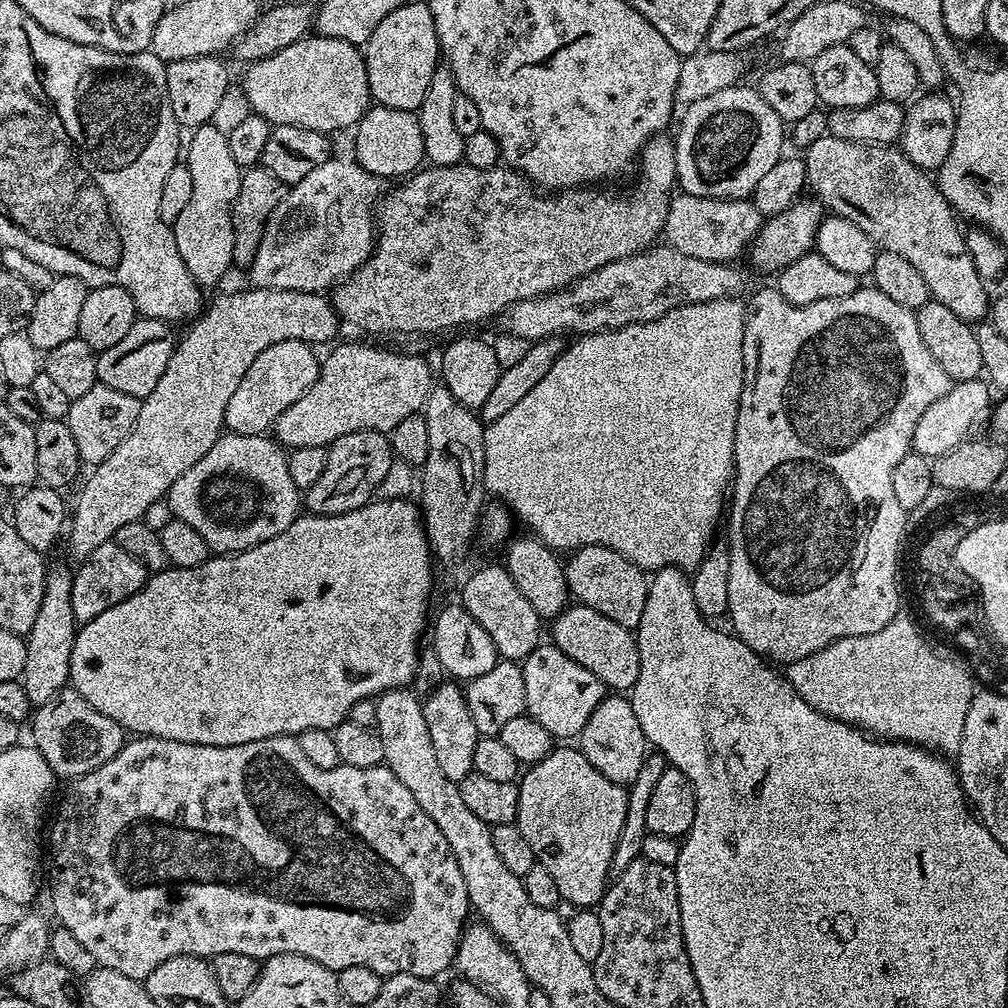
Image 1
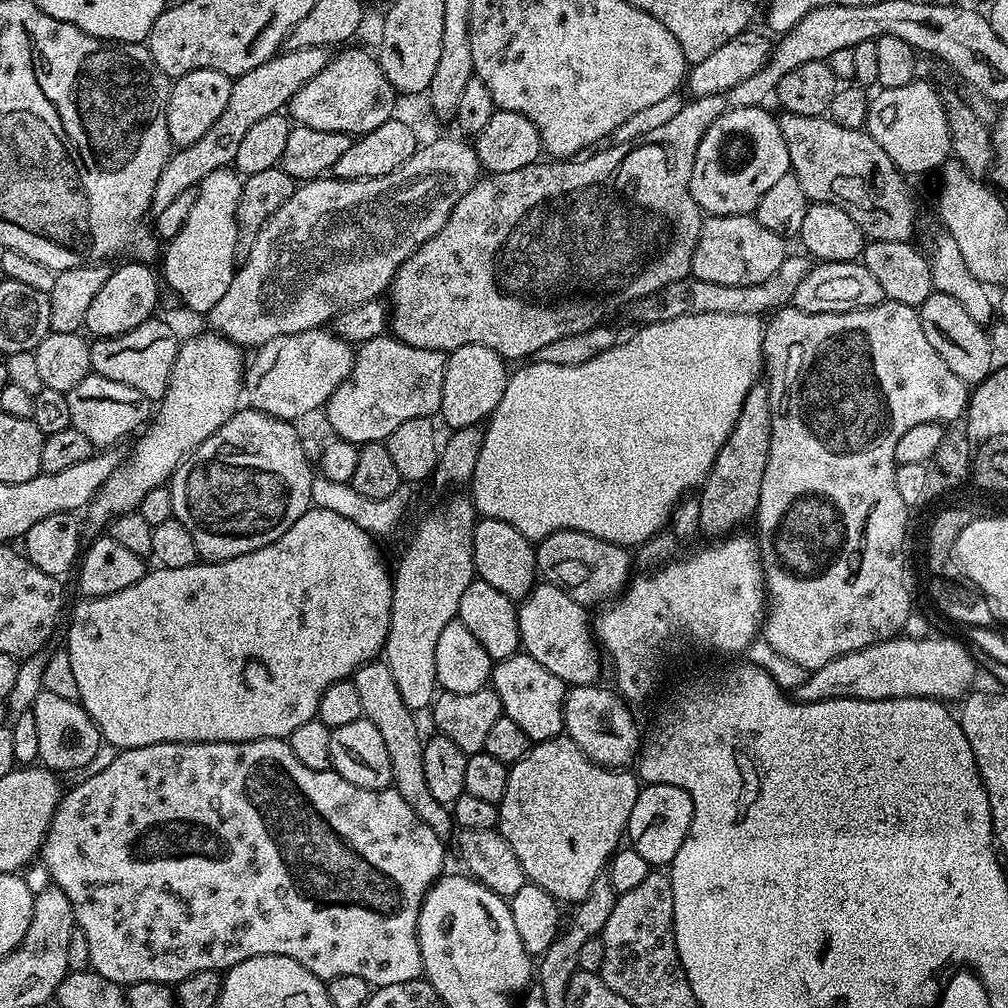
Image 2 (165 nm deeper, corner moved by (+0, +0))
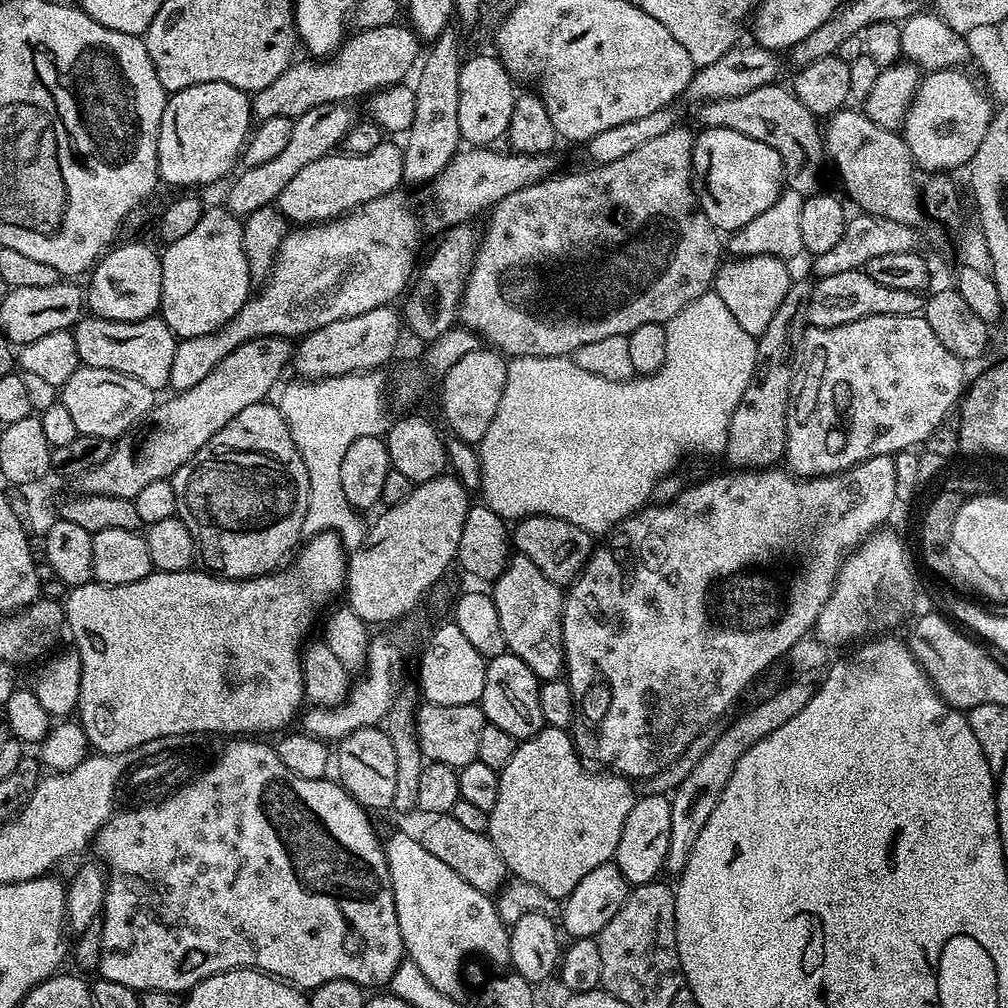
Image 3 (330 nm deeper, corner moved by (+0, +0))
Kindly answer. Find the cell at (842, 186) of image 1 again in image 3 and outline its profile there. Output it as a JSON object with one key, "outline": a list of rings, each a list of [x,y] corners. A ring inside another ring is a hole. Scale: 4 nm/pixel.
{"outline":[[[779,83],[767,84],[738,98],[701,103],[699,127],[733,128],[758,142],[766,142],[766,146],[778,150],[778,158],[782,158],[787,187],[812,194],[817,191],[816,179],[820,176],[820,167],[826,164],[822,128],[816,125],[819,124],[817,117],[806,110],[802,102],[798,102],[795,94],[787,87],[780,87]]]}

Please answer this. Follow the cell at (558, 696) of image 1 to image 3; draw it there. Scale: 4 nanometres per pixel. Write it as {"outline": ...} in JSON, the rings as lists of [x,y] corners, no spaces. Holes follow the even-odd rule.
{"outline":[[[511,654],[496,656],[486,663],[486,686],[482,686],[479,705],[487,723],[506,730],[517,742],[537,736],[546,727],[542,718],[542,702],[538,702],[540,679],[522,662],[522,658]]]}

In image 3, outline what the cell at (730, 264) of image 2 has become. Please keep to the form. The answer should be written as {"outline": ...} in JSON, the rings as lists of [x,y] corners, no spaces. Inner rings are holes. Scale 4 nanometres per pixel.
{"outline":[[[741,256],[728,258],[716,269],[714,291],[722,302],[726,302],[726,310],[734,314],[738,326],[746,330],[746,334],[759,338],[770,326],[778,306],[782,306],[782,298],[790,290],[794,276],[788,273],[789,265],[776,256]]]}

